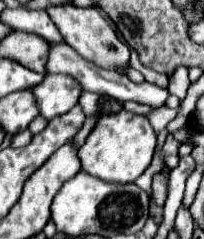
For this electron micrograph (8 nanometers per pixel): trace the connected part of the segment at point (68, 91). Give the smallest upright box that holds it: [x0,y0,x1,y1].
[32,74,82,120]

